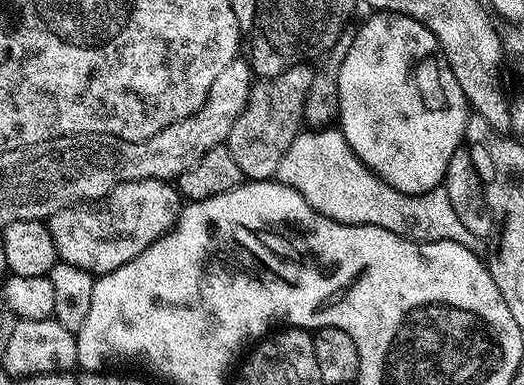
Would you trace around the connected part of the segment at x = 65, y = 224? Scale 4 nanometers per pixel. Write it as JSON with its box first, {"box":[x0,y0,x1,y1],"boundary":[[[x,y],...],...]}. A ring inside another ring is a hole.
{"box":[47,178,182,276],"boundary":[[[144,178],[119,184],[102,198],[63,208],[47,219],[47,225],[60,261],[100,276],[135,260],[139,252],[151,248],[155,240],[172,230],[181,215],[182,205],[181,192],[172,181]]]}

